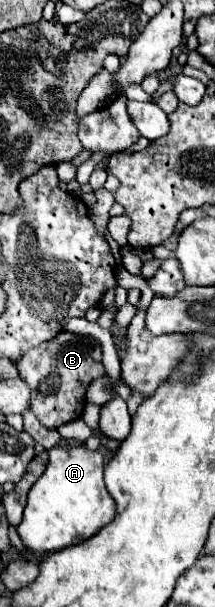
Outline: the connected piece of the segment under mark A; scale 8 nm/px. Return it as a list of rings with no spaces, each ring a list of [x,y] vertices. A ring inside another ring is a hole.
[[[81,445],[69,449],[51,447],[47,453],[49,465],[31,487],[23,519],[17,527],[23,545],[37,553],[79,545],[81,541],[93,537],[115,515],[115,501],[111,501],[111,495],[103,483],[105,459],[99,451],[89,451]]]

